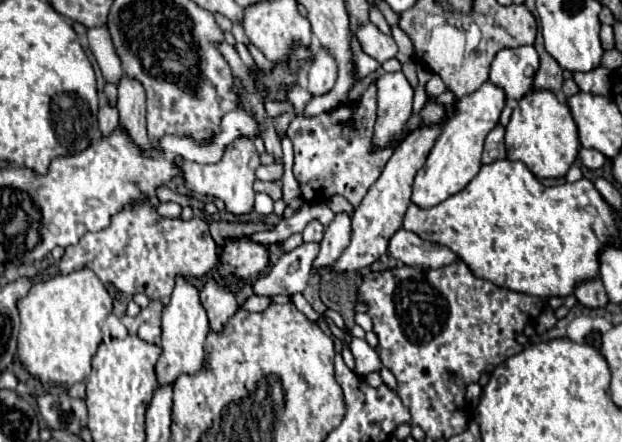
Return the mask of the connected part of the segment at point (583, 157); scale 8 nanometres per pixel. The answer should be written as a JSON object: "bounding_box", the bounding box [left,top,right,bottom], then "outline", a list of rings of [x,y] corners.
{"bounding_box":[579,148,605,170],"outline":[[[581,148],[579,150],[579,160],[581,160],[581,164],[583,166],[587,166],[589,170],[597,170],[597,168],[601,168],[603,164],[605,164],[605,156],[603,154],[599,154],[597,150],[587,150],[587,148]]]}

